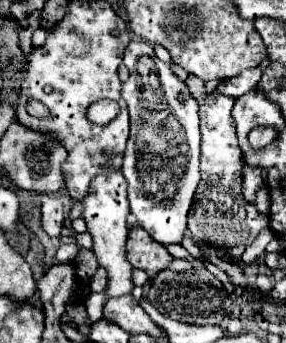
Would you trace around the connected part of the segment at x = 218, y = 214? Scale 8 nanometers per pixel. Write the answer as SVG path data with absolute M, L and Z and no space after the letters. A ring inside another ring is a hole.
M188 76L186 80L190 94L198 100L200 106L200 130L202 130L202 148L200 148L200 174L202 180L194 194L194 204L188 216L188 230L200 240L216 250L224 250L232 256L242 256L244 248L254 242L258 232L268 226L268 218L262 216L254 206L244 200L242 194L242 150L238 146L236 124L232 118L234 98L212 92L206 92L206 86L200 78Z

